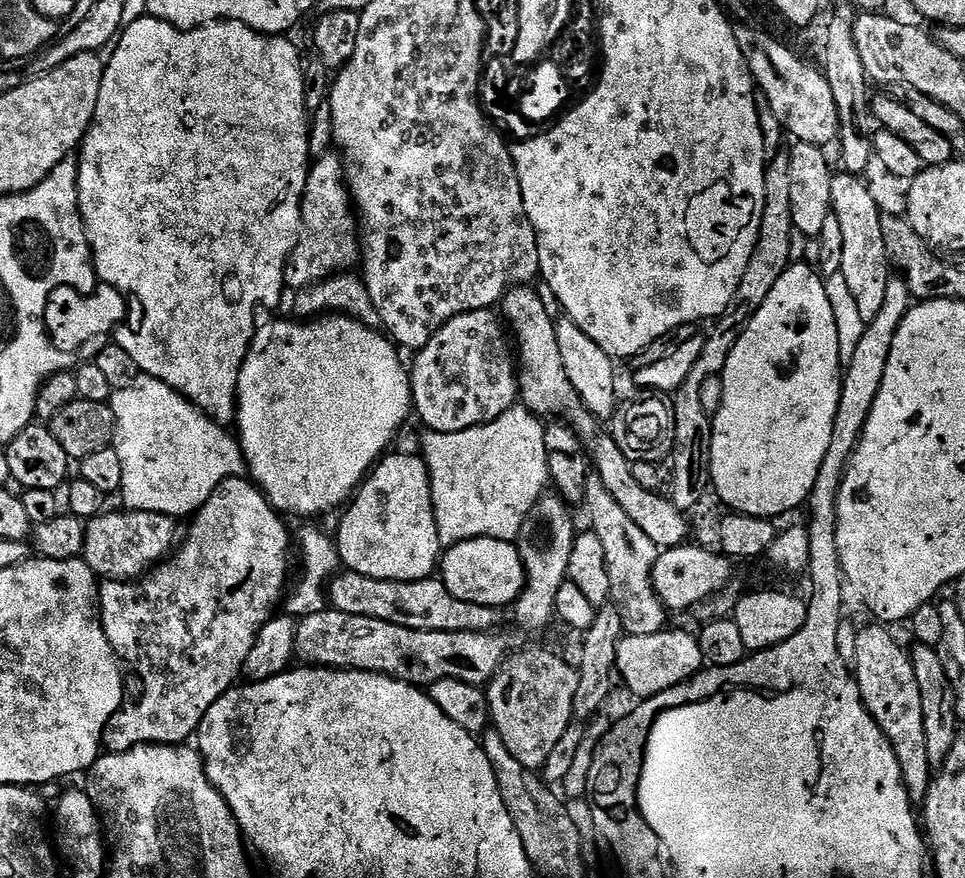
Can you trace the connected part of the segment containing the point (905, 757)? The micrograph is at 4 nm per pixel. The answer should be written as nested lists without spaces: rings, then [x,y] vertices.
[[[871,623],[858,631],[858,647],[854,649],[856,685],[866,710],[886,734],[898,758],[908,796],[913,802],[920,802],[928,792],[934,766],[930,754],[926,754],[926,729],[922,726],[922,694],[918,694],[918,678],[914,678],[909,649],[903,648],[883,623]]]

